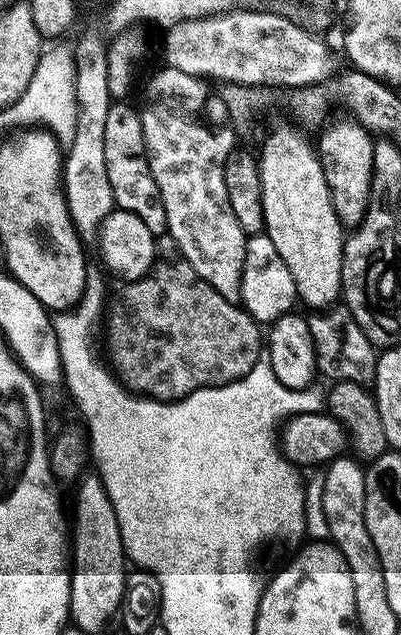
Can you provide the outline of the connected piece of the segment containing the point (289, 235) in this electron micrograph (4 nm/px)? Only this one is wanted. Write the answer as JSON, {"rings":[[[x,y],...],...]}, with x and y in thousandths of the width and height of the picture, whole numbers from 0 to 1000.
{"rings":[[[683,205],[643,249],[658,321],[658,367],[688,384],[698,409],[718,416],[751,480],[800,491],[840,477],[853,460],[853,384],[858,357],[828,328],[828,309],[808,283],[786,231],[733,205]]]}

